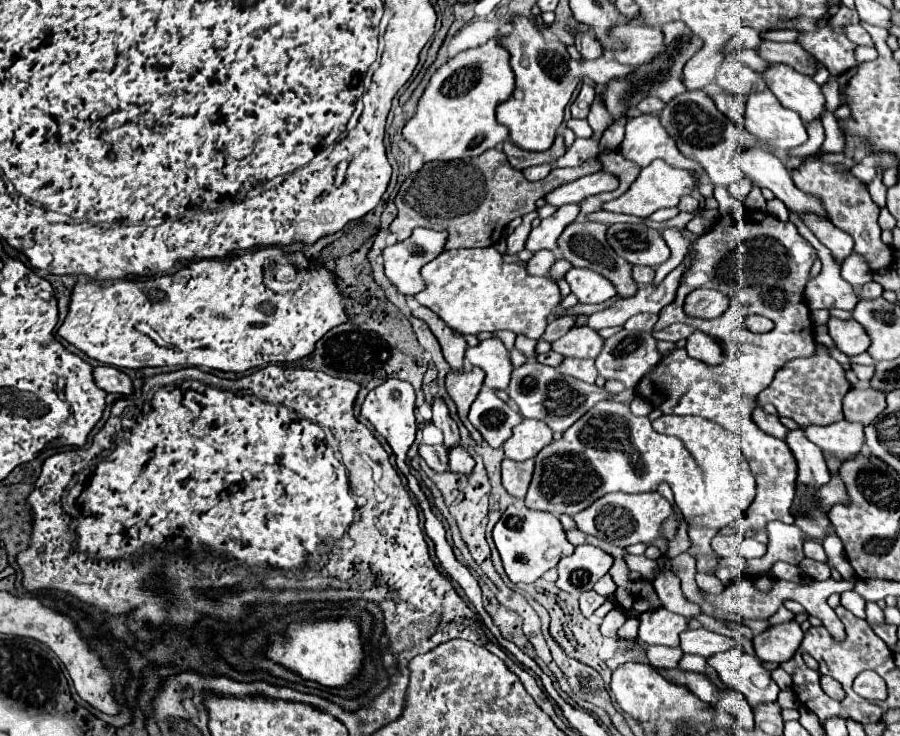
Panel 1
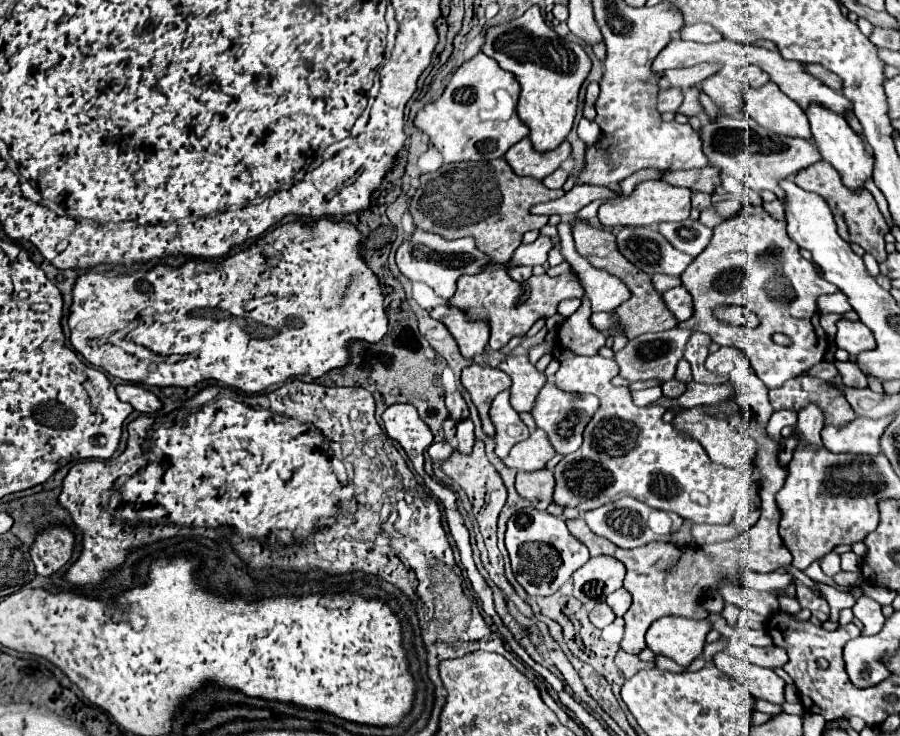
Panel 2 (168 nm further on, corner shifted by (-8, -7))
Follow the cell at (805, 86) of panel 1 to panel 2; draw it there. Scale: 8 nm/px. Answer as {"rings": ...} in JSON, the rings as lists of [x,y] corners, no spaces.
{"rings":[[[812,105],[812,109],[808,109],[806,115],[812,127],[812,137],[822,153],[822,159],[828,161],[840,173],[844,185],[850,191],[864,189],[864,183],[872,177],[874,171],[874,157],[866,151],[864,141],[850,129],[850,125],[842,117],[836,117],[836,113],[828,113],[828,109],[818,109],[818,107],[820,105]]]}

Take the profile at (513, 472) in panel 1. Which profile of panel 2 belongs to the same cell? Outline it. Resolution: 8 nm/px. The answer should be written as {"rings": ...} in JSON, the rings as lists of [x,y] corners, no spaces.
{"rings":[[[548,469],[530,471],[530,473],[518,473],[516,475],[516,491],[528,499],[538,511],[546,511],[546,507],[552,503],[554,493],[554,473]]]}

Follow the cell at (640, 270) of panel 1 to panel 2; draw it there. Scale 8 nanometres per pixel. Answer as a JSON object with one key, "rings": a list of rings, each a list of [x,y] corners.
{"rings":[[[654,275],[654,277],[652,277],[652,283],[654,283],[654,287],[656,287],[660,293],[682,285],[680,277],[668,277],[668,275]]]}

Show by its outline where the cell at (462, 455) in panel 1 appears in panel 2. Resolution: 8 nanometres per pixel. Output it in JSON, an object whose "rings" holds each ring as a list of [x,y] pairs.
{"rings":[[[470,417],[456,423],[456,437],[458,437],[458,447],[462,449],[462,453],[470,453],[474,445],[474,423]]]}

